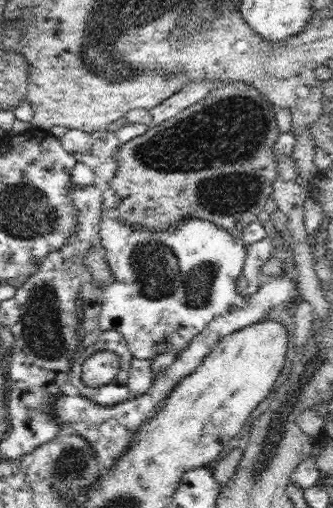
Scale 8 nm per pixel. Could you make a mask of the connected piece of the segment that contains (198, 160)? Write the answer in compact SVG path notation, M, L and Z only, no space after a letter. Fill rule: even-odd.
M228 81L227 83L222 83L215 90L209 91L209 94L198 103L182 109L174 117L158 123L156 127L152 127L142 135L131 138L128 143L120 145L118 151L116 151L116 155L114 155L117 165L116 173L110 179L110 183L108 183L108 189L114 189L115 196L118 198L114 215L116 220L122 222L122 224L130 224L132 228L140 228L140 230L142 228L150 228L152 232L163 232L164 230L181 226L183 223L198 218L210 221L218 225L218 227L224 228L234 238L239 238L249 223L259 219L259 213L264 209L267 199L270 198L272 183L277 176L276 162L274 160L276 153L273 151L273 145L276 143L281 131L276 124L276 111L277 108L270 103L270 100L262 95L261 91L254 86L247 85L242 81Z

